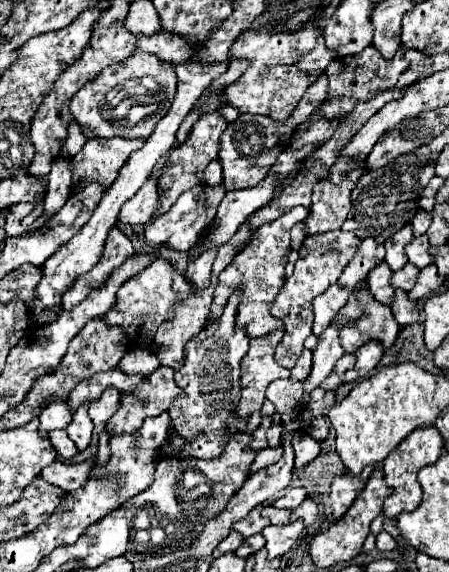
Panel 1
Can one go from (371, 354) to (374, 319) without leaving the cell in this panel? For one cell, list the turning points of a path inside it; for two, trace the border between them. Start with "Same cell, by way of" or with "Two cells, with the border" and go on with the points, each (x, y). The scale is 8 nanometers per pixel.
Two cells, with the border (356, 354), (357, 351), (363, 345), (365, 345), (365, 343), (368, 343), (369, 341), (380, 341), (381, 345), (384, 347), (384, 351)

